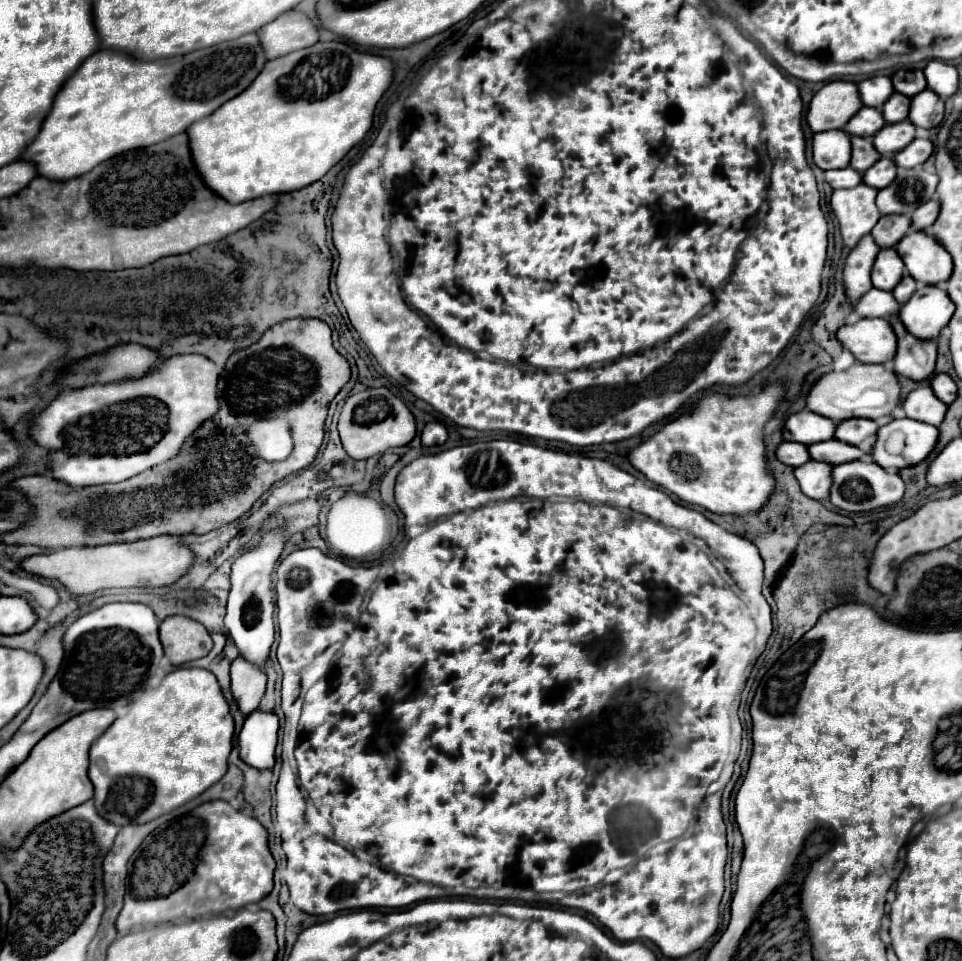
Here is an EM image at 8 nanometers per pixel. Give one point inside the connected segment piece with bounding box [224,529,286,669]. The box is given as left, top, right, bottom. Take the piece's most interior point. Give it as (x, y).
(250, 619)

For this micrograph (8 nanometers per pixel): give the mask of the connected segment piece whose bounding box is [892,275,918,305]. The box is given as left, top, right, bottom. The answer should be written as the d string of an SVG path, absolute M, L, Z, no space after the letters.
M904 275L902 277L902 281L894 287L894 297L896 297L896 301L900 303L900 305L904 305L906 301L910 301L910 297L916 293L916 281L910 277L910 275Z

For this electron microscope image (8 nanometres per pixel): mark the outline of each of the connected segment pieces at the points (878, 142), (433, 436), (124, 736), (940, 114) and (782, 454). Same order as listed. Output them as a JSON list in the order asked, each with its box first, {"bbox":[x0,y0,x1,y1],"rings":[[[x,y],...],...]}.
[{"bbox":[874,121,914,157],"rings":[[[910,121],[894,123],[894,125],[884,125],[876,135],[874,135],[874,147],[878,153],[884,157],[892,157],[894,153],[902,151],[906,145],[914,141],[914,125]]]},{"bbox":[422,421,448,445],"rings":[[[432,421],[422,429],[422,445],[442,445],[446,439],[448,439],[448,431],[438,421]]]},{"bbox":[88,667,234,827],"rings":[[[196,667],[168,673],[156,689],[142,693],[142,697],[110,725],[90,749],[88,777],[94,785],[98,815],[118,827],[144,825],[146,821],[182,807],[224,777],[232,751],[232,735],[234,719],[212,673]]]},{"bbox":[908,89,944,129],"rings":[[[924,89],[916,97],[912,97],[908,119],[916,127],[924,127],[924,129],[938,127],[944,119],[944,101],[930,89]]]},{"bbox":[776,441,810,467],"rings":[[[784,441],[776,449],[776,455],[778,455],[778,459],[784,465],[790,465],[790,467],[804,465],[810,459],[810,453],[808,453],[808,447],[806,445],[802,445],[802,443],[788,443],[788,441]]]}]

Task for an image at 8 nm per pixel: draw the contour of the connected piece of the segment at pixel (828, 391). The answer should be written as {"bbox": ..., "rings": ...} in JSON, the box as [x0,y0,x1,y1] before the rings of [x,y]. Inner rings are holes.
{"bbox":[806,363,900,421],"rings":[[[854,363],[854,365],[852,365],[848,371],[842,371],[842,373],[836,373],[836,371],[832,371],[832,373],[824,375],[824,377],[822,377],[822,379],[820,379],[820,381],[818,381],[814,387],[812,387],[812,391],[810,391],[808,399],[806,399],[806,403],[808,403],[808,409],[810,409],[810,411],[814,411],[814,413],[818,413],[818,415],[824,415],[824,417],[830,417],[832,421],[844,421],[844,419],[850,419],[850,417],[866,417],[866,419],[876,419],[876,417],[880,417],[880,415],[888,415],[888,413],[890,413],[890,411],[892,411],[892,409],[898,405],[898,401],[900,401],[900,381],[898,381],[896,373],[894,373],[894,371],[888,371],[888,369],[884,369],[884,365],[866,365],[866,363]],[[874,387],[876,387],[876,389],[884,389],[884,391],[890,395],[890,401],[888,401],[888,405],[886,405],[886,407],[882,407],[882,409],[872,409],[872,411],[844,411],[844,409],[842,409],[842,407],[836,403],[836,401],[840,401],[840,399],[858,399],[858,397],[860,397],[860,395],[862,395],[866,389],[874,389]]]}

